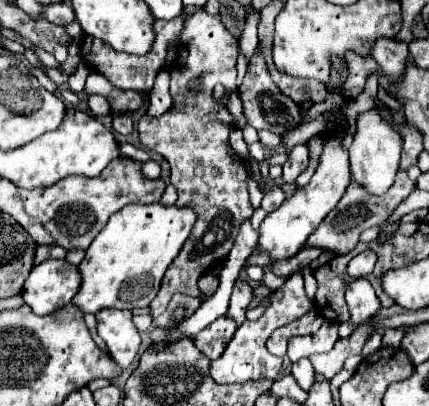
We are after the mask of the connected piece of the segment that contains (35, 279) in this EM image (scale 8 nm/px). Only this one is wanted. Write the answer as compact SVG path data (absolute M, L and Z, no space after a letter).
M45 260L35 266L23 286L23 300L35 314L53 314L67 306L81 288L81 272L67 260Z

